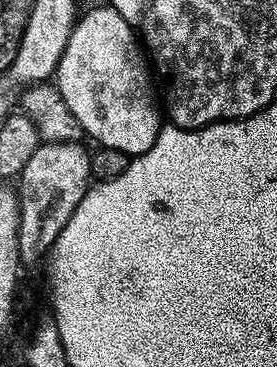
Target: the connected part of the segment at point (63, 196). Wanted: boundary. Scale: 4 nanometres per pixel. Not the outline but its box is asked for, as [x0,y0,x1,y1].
[17,141,91,266]

